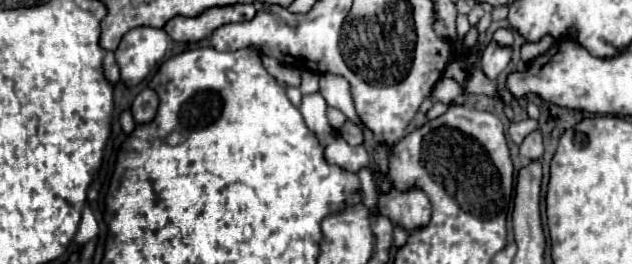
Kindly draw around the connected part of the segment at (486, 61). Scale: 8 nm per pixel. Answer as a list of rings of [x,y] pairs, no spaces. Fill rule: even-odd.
[[[491,42],[483,50],[483,54],[481,54],[479,70],[483,70],[483,74],[489,80],[495,80],[505,70],[505,66],[509,64],[509,60],[511,60],[511,50],[503,48],[503,46],[497,46],[495,42]]]

